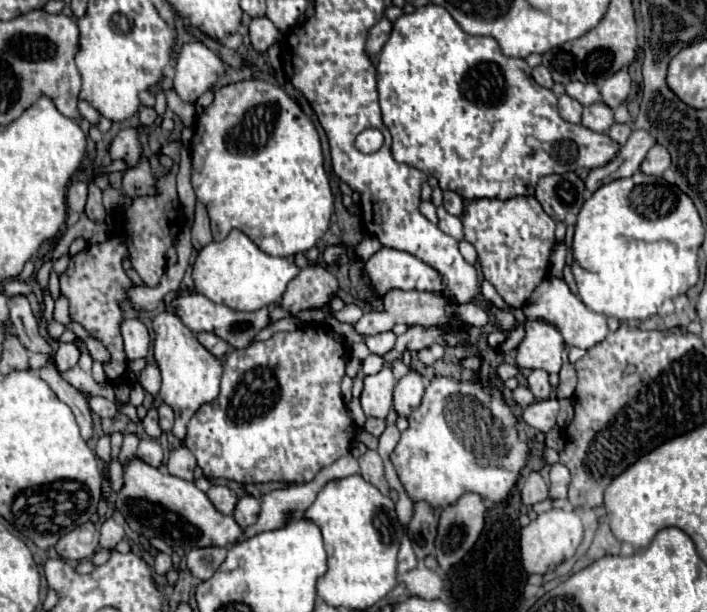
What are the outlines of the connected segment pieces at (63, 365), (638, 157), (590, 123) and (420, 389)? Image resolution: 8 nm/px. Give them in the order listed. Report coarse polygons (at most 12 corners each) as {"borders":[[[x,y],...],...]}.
{"borders":[[[60,344],[54,352],[62,372],[72,368],[80,350],[76,344]],[[632,130],[608,164],[590,170],[586,188],[638,172],[654,138]],[[604,102],[584,108],[582,126],[608,132],[614,114]],[[410,370],[394,390],[394,408],[410,416],[424,396],[424,378]]]}

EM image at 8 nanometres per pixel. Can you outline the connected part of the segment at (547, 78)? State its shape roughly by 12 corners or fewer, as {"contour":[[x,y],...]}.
{"contour":[[536,66],[532,78],[544,86],[552,88],[552,76],[546,66]]}

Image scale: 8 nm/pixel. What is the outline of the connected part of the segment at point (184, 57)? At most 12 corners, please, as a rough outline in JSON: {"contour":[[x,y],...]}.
{"contour":[[202,42],[182,44],[174,92],[196,102],[224,74]]}

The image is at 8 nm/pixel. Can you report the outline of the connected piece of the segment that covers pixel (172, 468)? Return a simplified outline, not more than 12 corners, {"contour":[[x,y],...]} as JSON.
{"contour":[[186,446],[170,452],[168,472],[194,480],[196,458]]}

